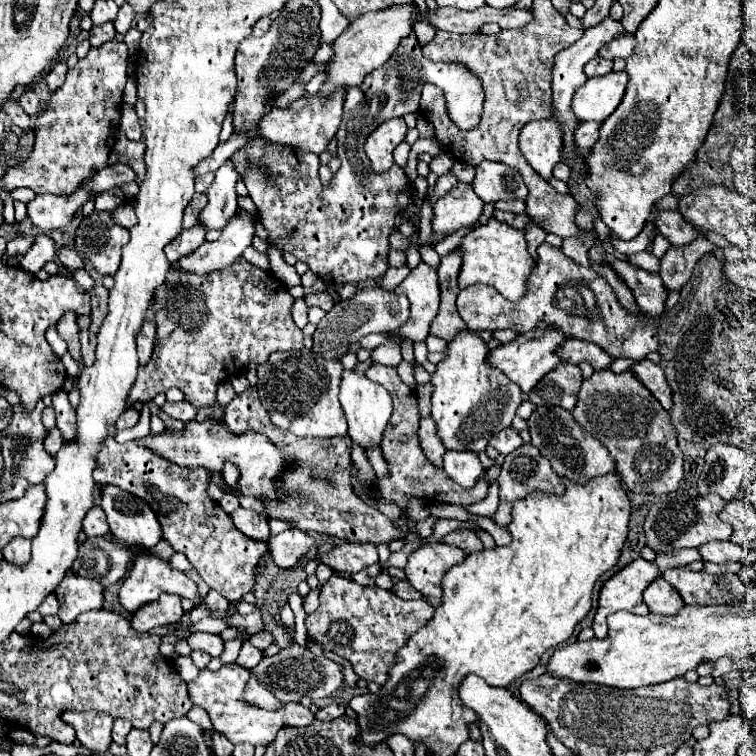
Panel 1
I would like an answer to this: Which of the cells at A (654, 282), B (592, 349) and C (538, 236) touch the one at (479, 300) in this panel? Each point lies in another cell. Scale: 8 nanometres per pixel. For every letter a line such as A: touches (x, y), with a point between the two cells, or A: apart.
A: touches (649, 314)
B: touches (594, 343)
C: touches (537, 253)

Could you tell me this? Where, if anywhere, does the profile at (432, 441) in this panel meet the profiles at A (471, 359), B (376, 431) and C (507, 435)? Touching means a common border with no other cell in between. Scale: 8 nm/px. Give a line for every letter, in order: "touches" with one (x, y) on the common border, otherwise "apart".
A: touches (436, 432)
B: apart
C: apart

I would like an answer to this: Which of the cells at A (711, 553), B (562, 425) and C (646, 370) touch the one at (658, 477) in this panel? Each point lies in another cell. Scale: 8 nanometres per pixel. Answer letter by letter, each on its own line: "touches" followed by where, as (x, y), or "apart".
A: apart
B: touches (596, 438)
C: touches (649, 390)

